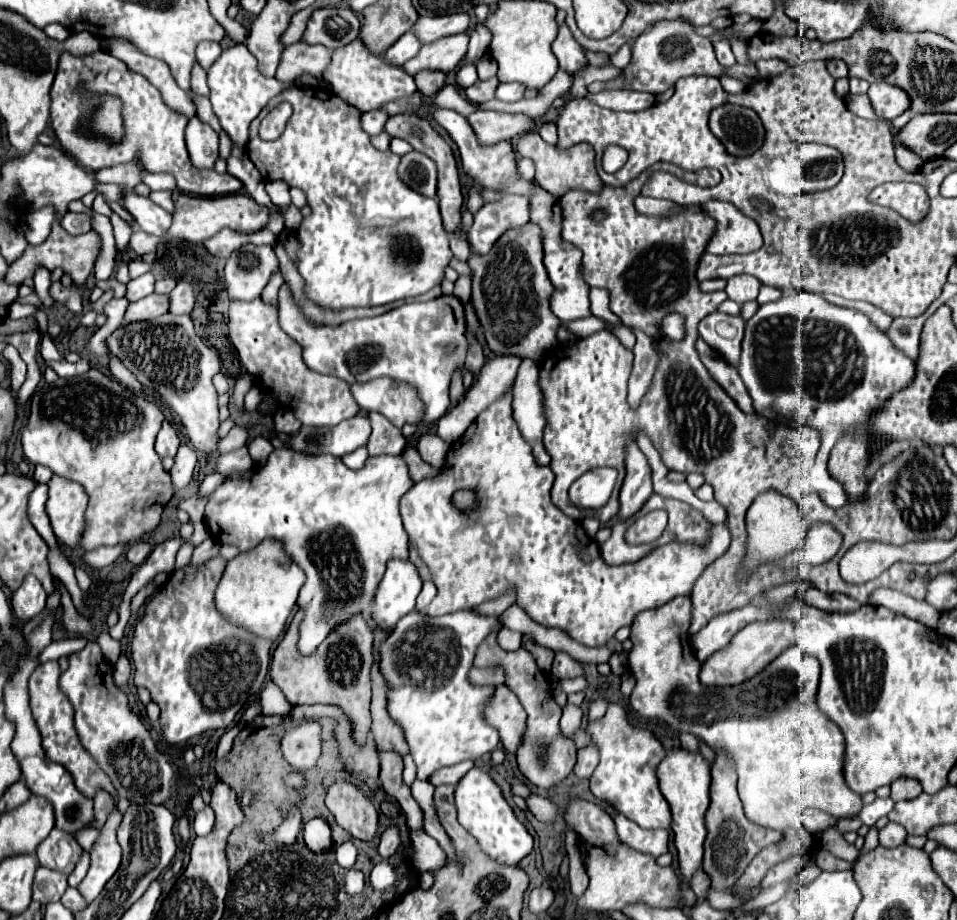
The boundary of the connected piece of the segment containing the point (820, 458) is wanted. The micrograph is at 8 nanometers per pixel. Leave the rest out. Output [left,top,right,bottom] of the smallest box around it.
[738,292,914,510]

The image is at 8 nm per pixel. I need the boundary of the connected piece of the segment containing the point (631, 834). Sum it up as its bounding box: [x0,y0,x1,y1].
[614,814,668,858]

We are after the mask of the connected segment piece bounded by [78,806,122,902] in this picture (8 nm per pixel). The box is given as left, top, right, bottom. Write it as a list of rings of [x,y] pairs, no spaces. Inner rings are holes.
[[[114,806],[114,810],[108,814],[106,824],[100,830],[98,840],[94,842],[92,850],[90,850],[90,870],[86,874],[86,878],[78,884],[78,892],[84,896],[86,902],[92,902],[104,888],[104,884],[114,876],[114,872],[120,866],[120,858],[122,858],[122,848],[116,840],[116,830],[122,822],[122,814],[120,810]]]

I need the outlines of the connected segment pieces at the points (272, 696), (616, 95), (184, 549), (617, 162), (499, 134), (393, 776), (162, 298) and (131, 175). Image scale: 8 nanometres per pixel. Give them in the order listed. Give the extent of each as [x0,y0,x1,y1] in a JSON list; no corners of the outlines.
[[260,682,292,716],[586,90,656,112],[176,542,196,568],[604,146,626,173],[468,110,536,144],[380,752,422,828],[124,294,170,324],[96,160,142,188]]

